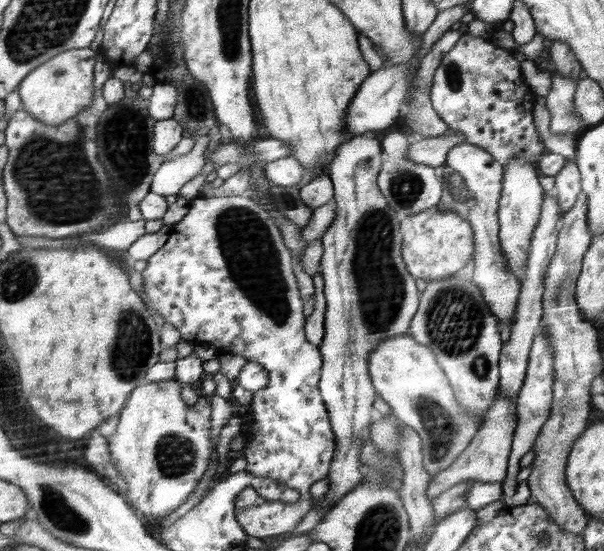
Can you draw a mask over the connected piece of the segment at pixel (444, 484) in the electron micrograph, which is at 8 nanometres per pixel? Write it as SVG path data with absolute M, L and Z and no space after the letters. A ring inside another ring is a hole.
M495 396L491 409L483 416L481 428L470 441L469 447L457 457L448 469L431 477L426 496L433 500L454 485L465 481L500 482L505 479L511 454L513 434L517 425L517 401L511 396Z

